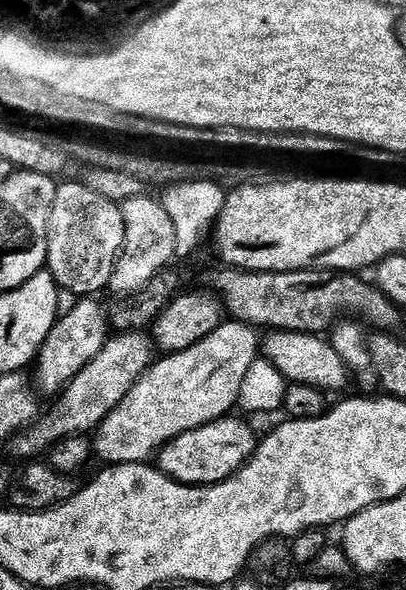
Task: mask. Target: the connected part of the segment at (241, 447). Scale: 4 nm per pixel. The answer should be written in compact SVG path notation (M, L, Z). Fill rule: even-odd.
M229 415L194 431L186 431L169 441L158 454L158 468L180 485L217 485L227 477L236 476L240 468L247 465L257 444L255 431L246 422L239 421L236 415Z

